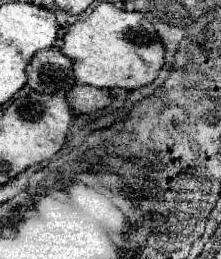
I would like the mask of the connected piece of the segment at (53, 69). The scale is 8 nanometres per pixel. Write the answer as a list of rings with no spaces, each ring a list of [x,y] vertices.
[[[58,47],[38,51],[26,67],[30,89],[38,93],[66,93],[74,83],[72,59],[62,55]]]

